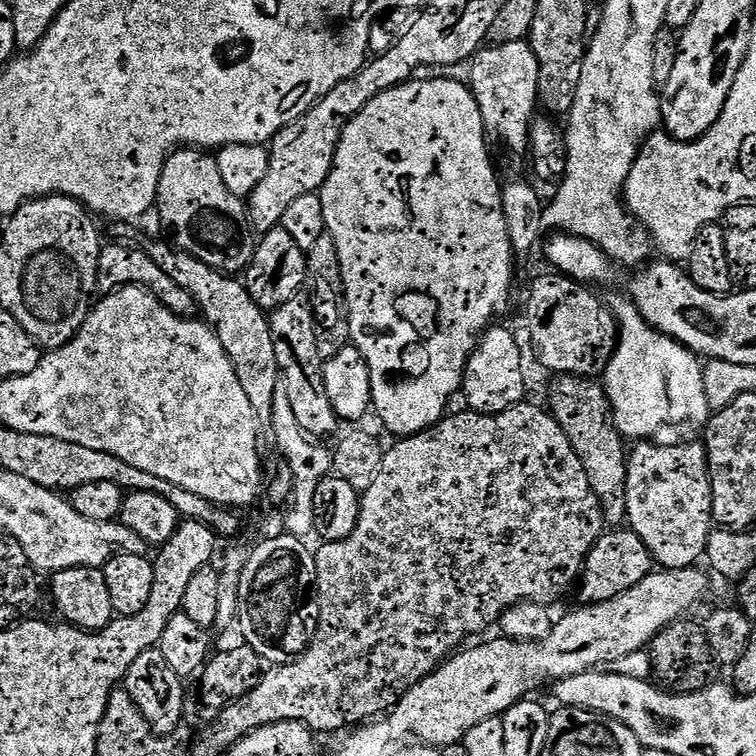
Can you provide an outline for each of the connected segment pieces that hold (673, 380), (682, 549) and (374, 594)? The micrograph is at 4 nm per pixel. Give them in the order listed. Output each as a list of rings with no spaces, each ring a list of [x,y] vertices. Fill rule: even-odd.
[[[631,302],[615,305],[614,315],[618,321],[618,339],[612,359],[603,369],[602,387],[610,405],[612,423],[621,437],[629,441],[644,440],[671,424],[703,417],[709,406],[701,357],[649,326]]]
[[[648,448],[644,456],[636,452],[627,457],[628,477],[626,478],[626,524],[646,546],[653,561],[661,569],[690,568],[696,559],[704,556],[708,534],[713,531],[712,485],[706,475],[706,457],[696,448]]]
[[[529,402],[518,403],[513,408],[507,408],[498,414],[482,414],[481,412],[463,410],[464,412],[458,413],[457,416],[452,416],[452,414],[445,415],[444,419],[436,423],[434,427],[426,429],[425,432],[414,434],[413,436],[397,439],[395,441],[396,445],[394,445],[393,448],[389,447],[387,451],[385,451],[384,457],[382,458],[382,466],[378,470],[374,482],[370,482],[370,486],[363,489],[360,498],[360,517],[353,532],[344,540],[324,542],[321,543],[322,546],[320,549],[318,547],[315,549],[316,573],[318,574],[318,598],[320,599],[320,622],[316,630],[316,637],[313,638],[311,644],[308,645],[308,649],[305,650],[297,660],[292,660],[288,664],[269,667],[267,671],[261,675],[259,684],[252,687],[254,694],[262,696],[262,704],[260,704],[260,700],[258,700],[254,708],[258,708],[258,712],[260,712],[260,706],[262,706],[262,718],[264,718],[266,723],[277,724],[278,722],[286,722],[287,720],[297,720],[299,724],[304,724],[316,734],[321,734],[320,732],[340,732],[343,728],[349,727],[348,729],[351,729],[353,726],[363,725],[365,722],[371,721],[368,720],[371,716],[377,715],[376,717],[379,717],[381,714],[387,713],[389,710],[395,708],[399,700],[403,698],[412,687],[420,683],[421,680],[426,679],[430,673],[436,671],[445,660],[449,659],[449,657],[453,655],[454,650],[459,649],[461,645],[465,643],[463,640],[466,639],[467,636],[472,636],[475,632],[480,632],[483,628],[490,627],[491,624],[493,627],[508,608],[525,602],[548,602],[551,596],[558,595],[571,580],[572,583],[579,581],[580,573],[584,570],[584,559],[588,557],[590,550],[594,547],[597,540],[605,535],[606,521],[604,518],[604,510],[601,508],[600,499],[596,497],[594,490],[590,486],[590,478],[586,474],[586,470],[582,466],[582,462],[570,442],[570,438],[562,430],[562,426],[554,419],[551,411],[544,409],[543,412],[538,405],[528,403]],[[390,592],[396,592],[394,598],[400,598],[400,600],[396,600],[396,606],[390,608],[394,614],[390,614],[390,610],[386,610],[386,608],[388,608],[386,600],[388,600],[388,594],[390,594]]]

